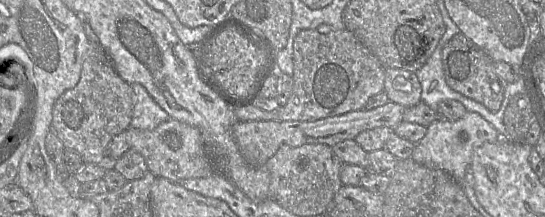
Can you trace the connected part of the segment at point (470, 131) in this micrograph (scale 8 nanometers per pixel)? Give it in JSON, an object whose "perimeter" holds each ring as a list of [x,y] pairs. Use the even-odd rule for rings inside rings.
{"perimeter":[[[468,112],[460,119],[449,121],[439,119],[427,127],[425,136],[415,146],[412,159],[429,168],[443,170],[457,183],[462,184],[470,172],[474,151],[482,144],[495,143],[500,133],[477,112]]]}

